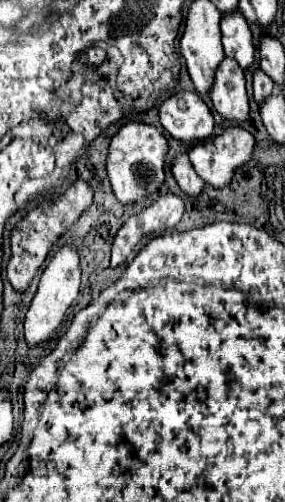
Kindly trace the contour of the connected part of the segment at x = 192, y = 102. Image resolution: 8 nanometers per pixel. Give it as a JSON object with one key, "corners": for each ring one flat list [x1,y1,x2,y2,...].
{"corners":[[179,90,159,106,161,126,181,142,201,142,213,136,213,114,195,90]]}

